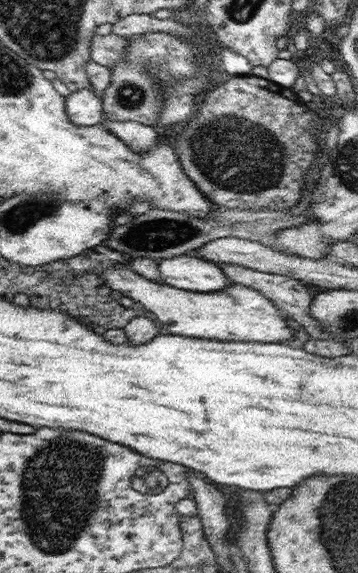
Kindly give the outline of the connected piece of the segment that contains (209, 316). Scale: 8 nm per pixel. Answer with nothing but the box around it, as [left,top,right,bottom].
[102,264,295,343]

